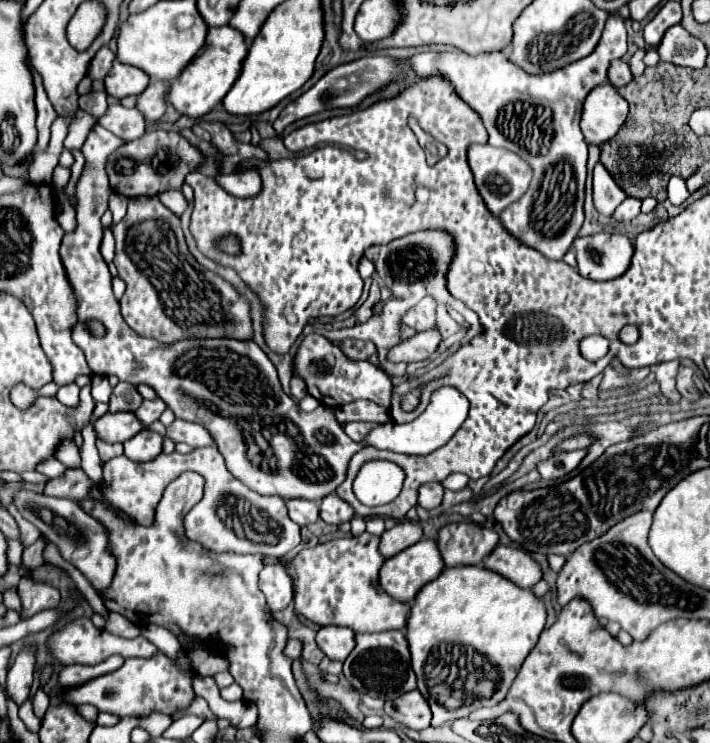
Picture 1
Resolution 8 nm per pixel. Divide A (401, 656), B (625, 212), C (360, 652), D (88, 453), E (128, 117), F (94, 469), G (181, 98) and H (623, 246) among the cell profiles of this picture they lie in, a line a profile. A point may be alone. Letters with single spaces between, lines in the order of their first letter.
A C
B
D F
E
G
H

